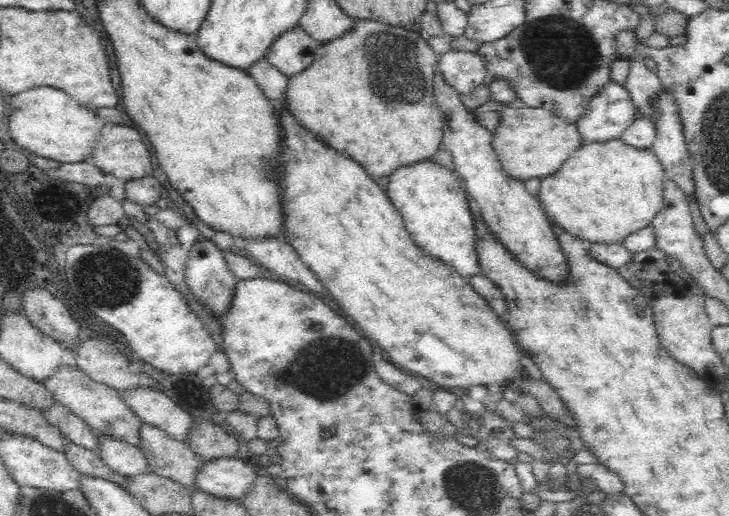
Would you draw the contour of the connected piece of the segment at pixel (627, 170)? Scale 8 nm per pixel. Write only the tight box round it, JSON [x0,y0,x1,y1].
[539,137,665,243]

